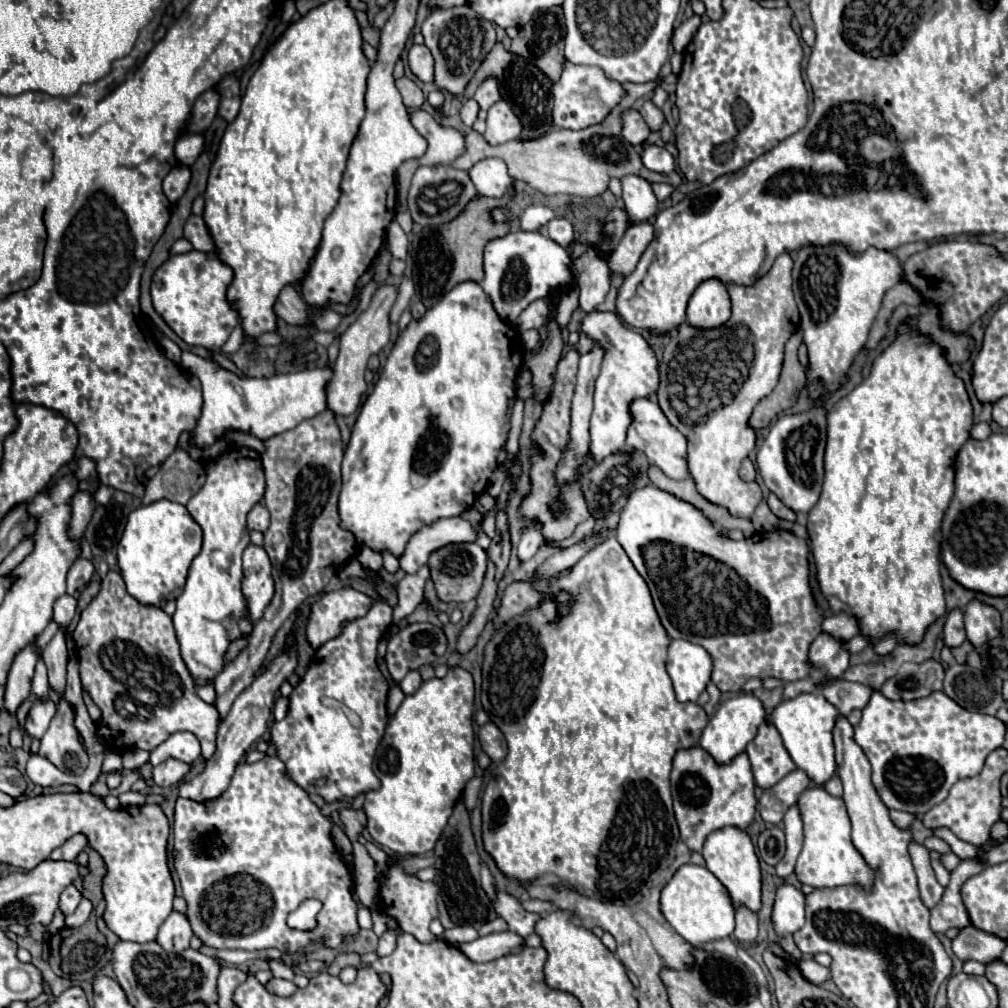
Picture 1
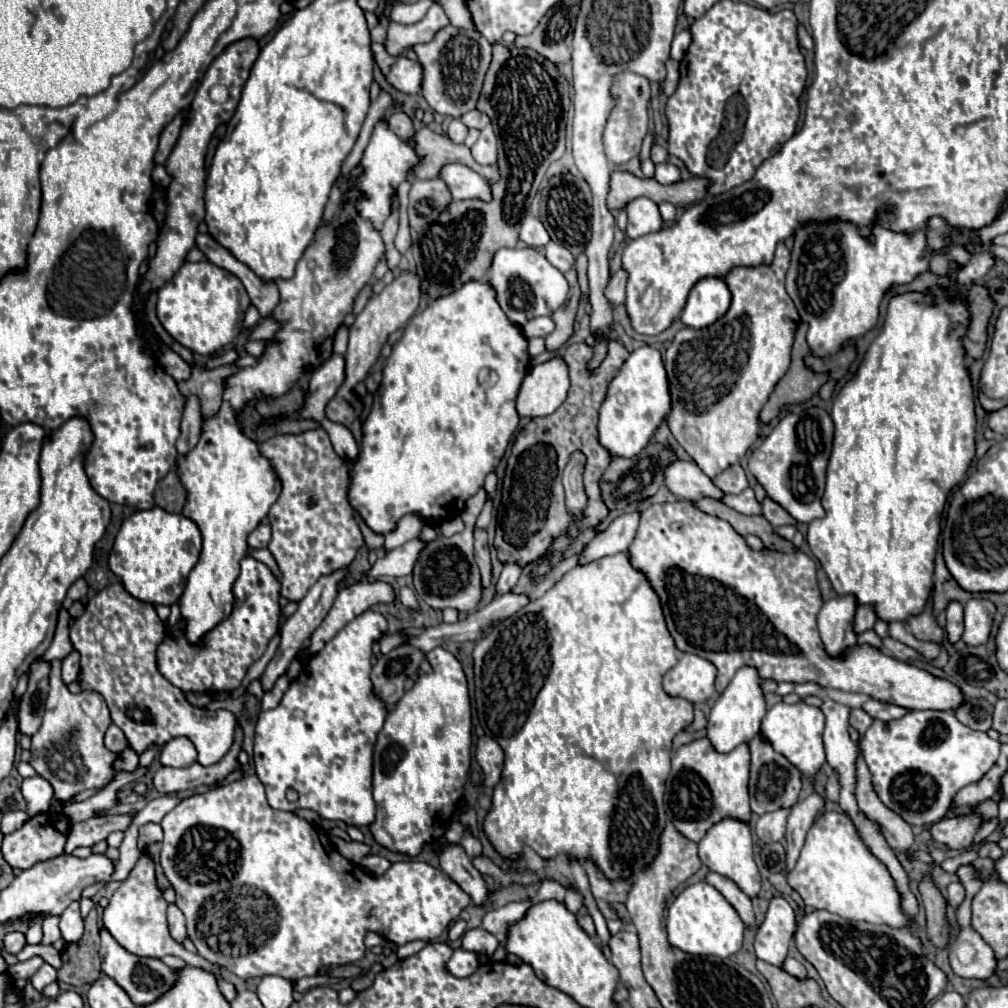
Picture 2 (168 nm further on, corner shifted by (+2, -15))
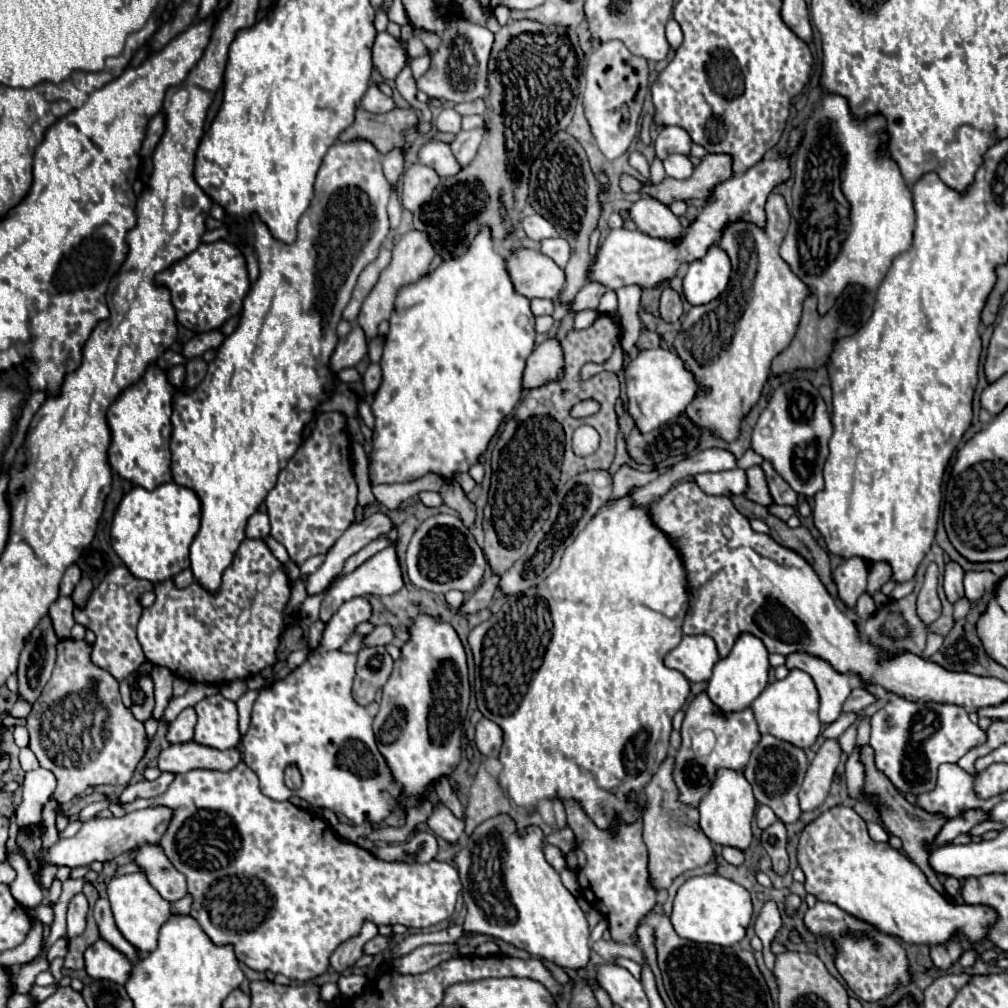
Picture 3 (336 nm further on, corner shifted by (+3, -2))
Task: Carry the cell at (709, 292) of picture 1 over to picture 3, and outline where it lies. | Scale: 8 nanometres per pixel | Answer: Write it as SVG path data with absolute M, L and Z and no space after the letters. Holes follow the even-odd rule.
M711 246L705 258L689 264L687 274L683 278L683 296L691 306L709 304L727 288L729 276L729 256L719 246Z

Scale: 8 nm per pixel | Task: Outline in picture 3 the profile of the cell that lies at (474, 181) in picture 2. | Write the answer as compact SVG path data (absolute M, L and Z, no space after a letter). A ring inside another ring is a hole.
M429 142L419 150L419 162L437 170L441 178L453 178L463 168L453 156L449 144L445 142Z

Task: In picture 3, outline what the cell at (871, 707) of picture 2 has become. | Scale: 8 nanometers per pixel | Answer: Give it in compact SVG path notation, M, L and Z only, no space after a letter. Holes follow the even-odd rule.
M859 686L845 700L845 712L859 712L859 710L863 710L875 702L877 702L877 698L871 692L867 692L863 686Z

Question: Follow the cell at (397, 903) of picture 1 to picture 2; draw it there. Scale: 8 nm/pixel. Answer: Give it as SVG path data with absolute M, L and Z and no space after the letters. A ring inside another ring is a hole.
M244 775L238 781L232 781L228 785L218 785L214 789L208 789L204 793L196 793L190 795L186 799L182 799L170 813L164 815L164 819L160 821L160 827L164 829L164 841L162 841L162 851L160 851L160 865L164 875L168 877L168 881L172 883L172 887L176 889L176 905L182 909L182 913L186 915L188 921L188 937L194 941L198 953L220 967L226 967L228 971L236 973L242 979L252 979L252 977L264 977L264 975L278 975L284 977L288 981L296 981L300 977L310 977L310 975L318 975L322 969L328 967L338 967L338 965L348 965L348 963L356 963L358 959L362 959L366 947L364 947L364 937L366 933L376 933L396 945L404 945L408 941L434 941L438 939L450 921L454 921L464 907L470 905L470 897L468 893L464 893L446 873L442 873L440 869L434 869L428 863L420 863L420 861L398 861L392 863L392 867L380 875L374 877L370 873L366 873L364 869L360 869L360 881L354 875L356 865L350 863L348 859L344 859L338 851L330 845L328 837L316 829L314 825L310 825L308 821L296 817L294 813L286 813L286 811L272 811L272 807L266 801L264 795L264 787L262 781L256 775ZM252 889L258 889L264 893L262 895L250 895Z

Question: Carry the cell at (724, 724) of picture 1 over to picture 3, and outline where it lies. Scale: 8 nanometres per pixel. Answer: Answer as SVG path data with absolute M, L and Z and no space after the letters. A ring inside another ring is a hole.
M741 634L741 638L737 638L731 654L715 664L713 676L707 684L707 694L721 714L747 710L753 704L753 700L765 690L767 674L769 674L767 656L769 656L769 652L759 638L753 638L751 634Z

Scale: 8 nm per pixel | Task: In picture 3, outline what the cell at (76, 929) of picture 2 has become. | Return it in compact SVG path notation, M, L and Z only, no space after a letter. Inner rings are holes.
M77 894L71 898L67 906L67 932L69 938L83 934L85 930L85 916L87 916L87 900L83 894Z

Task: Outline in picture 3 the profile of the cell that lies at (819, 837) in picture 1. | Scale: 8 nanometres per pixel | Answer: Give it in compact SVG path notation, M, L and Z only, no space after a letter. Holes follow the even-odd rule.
M833 806L821 812L803 828L797 846L797 864L805 872L805 890L817 900L837 904L855 918L909 944L943 944L955 932L977 942L985 938L987 928L995 922L991 908L947 902L929 884L917 864L887 842L879 844L871 840L867 822L847 806Z

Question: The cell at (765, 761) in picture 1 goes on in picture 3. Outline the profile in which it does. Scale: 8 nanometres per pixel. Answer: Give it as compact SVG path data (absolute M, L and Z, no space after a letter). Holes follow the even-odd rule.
M763 734L759 744L755 746L755 750L751 752L751 760L745 768L745 778L753 786L755 800L759 804L767 804L769 808L773 808L777 818L781 822L789 824L789 822L795 822L801 816L797 794L799 794L803 776L807 772L807 766L809 766L809 762L807 762L805 752L801 748L797 748L789 742L783 742L775 736Z

